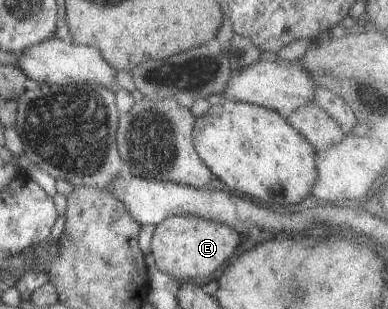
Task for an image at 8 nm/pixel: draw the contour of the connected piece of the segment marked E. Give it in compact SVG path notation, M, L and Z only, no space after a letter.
M169 216L154 228L149 245L155 267L174 280L205 282L215 277L239 247L239 232L197 216Z

